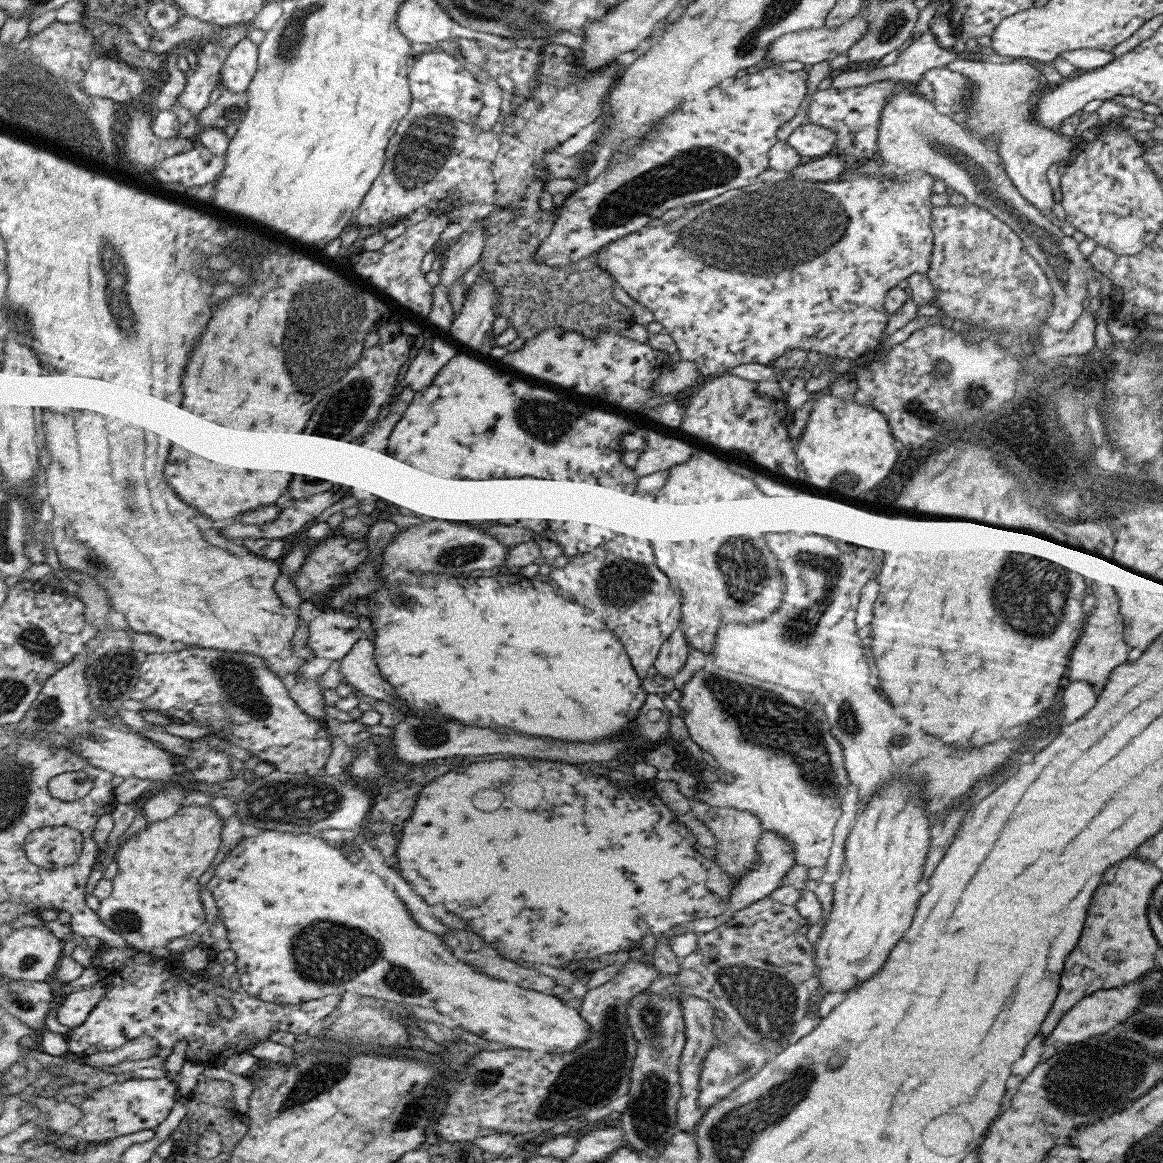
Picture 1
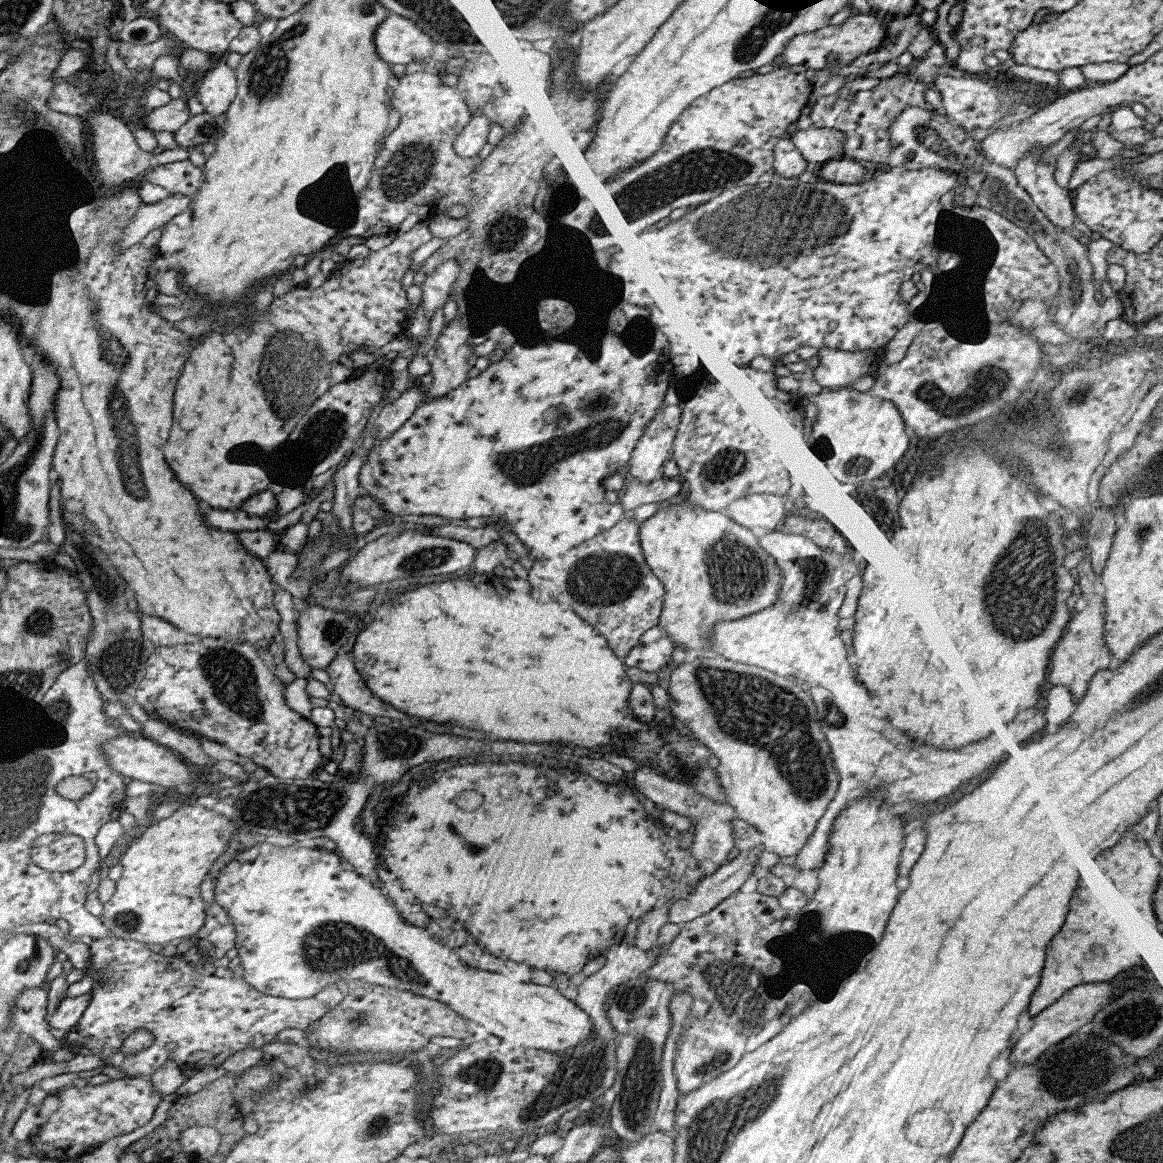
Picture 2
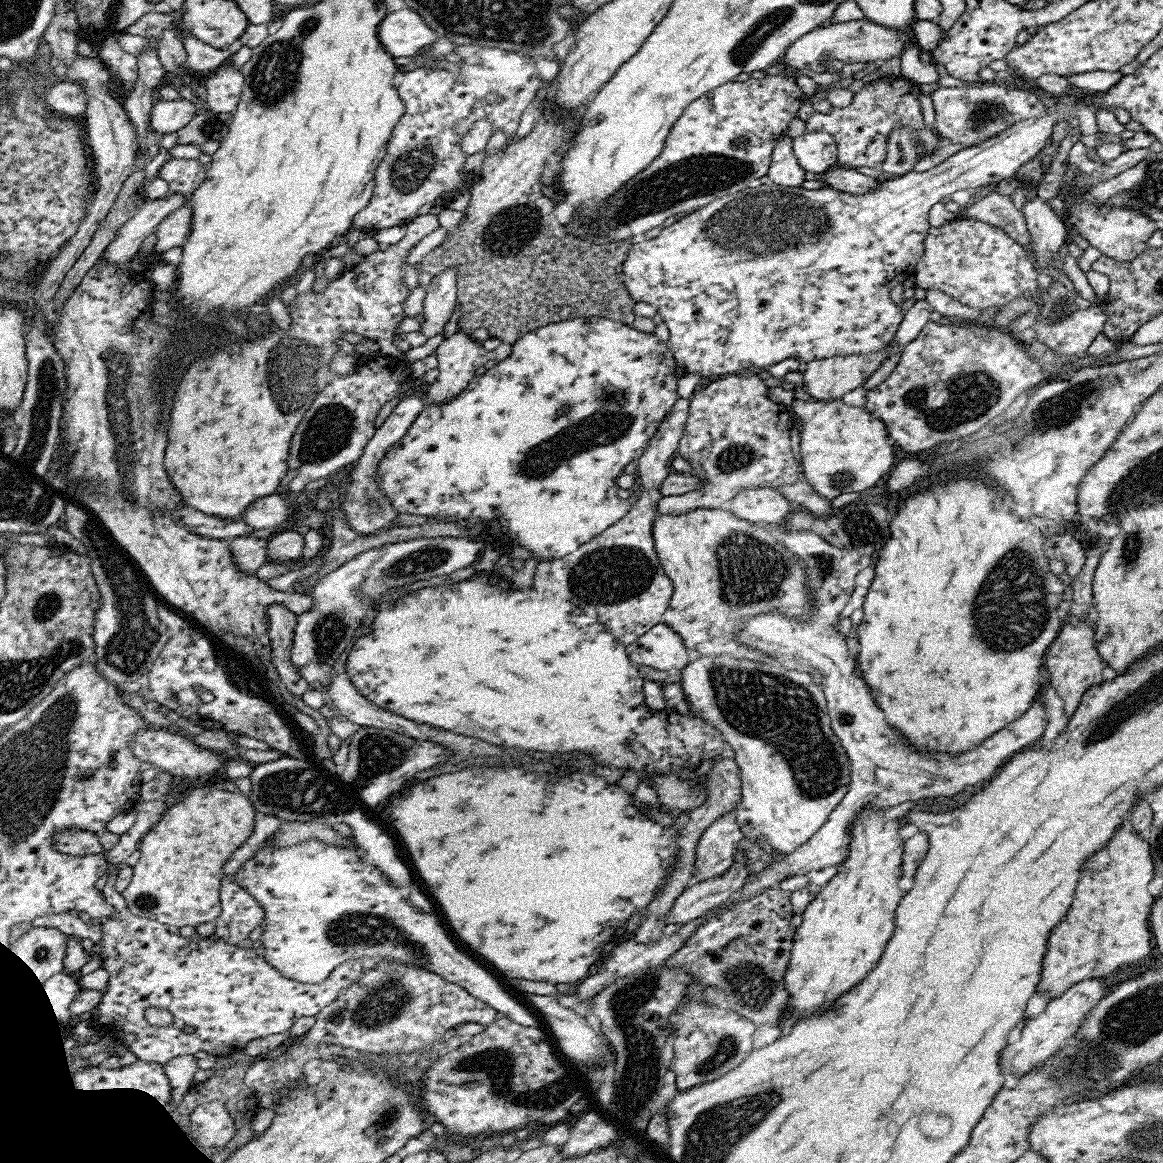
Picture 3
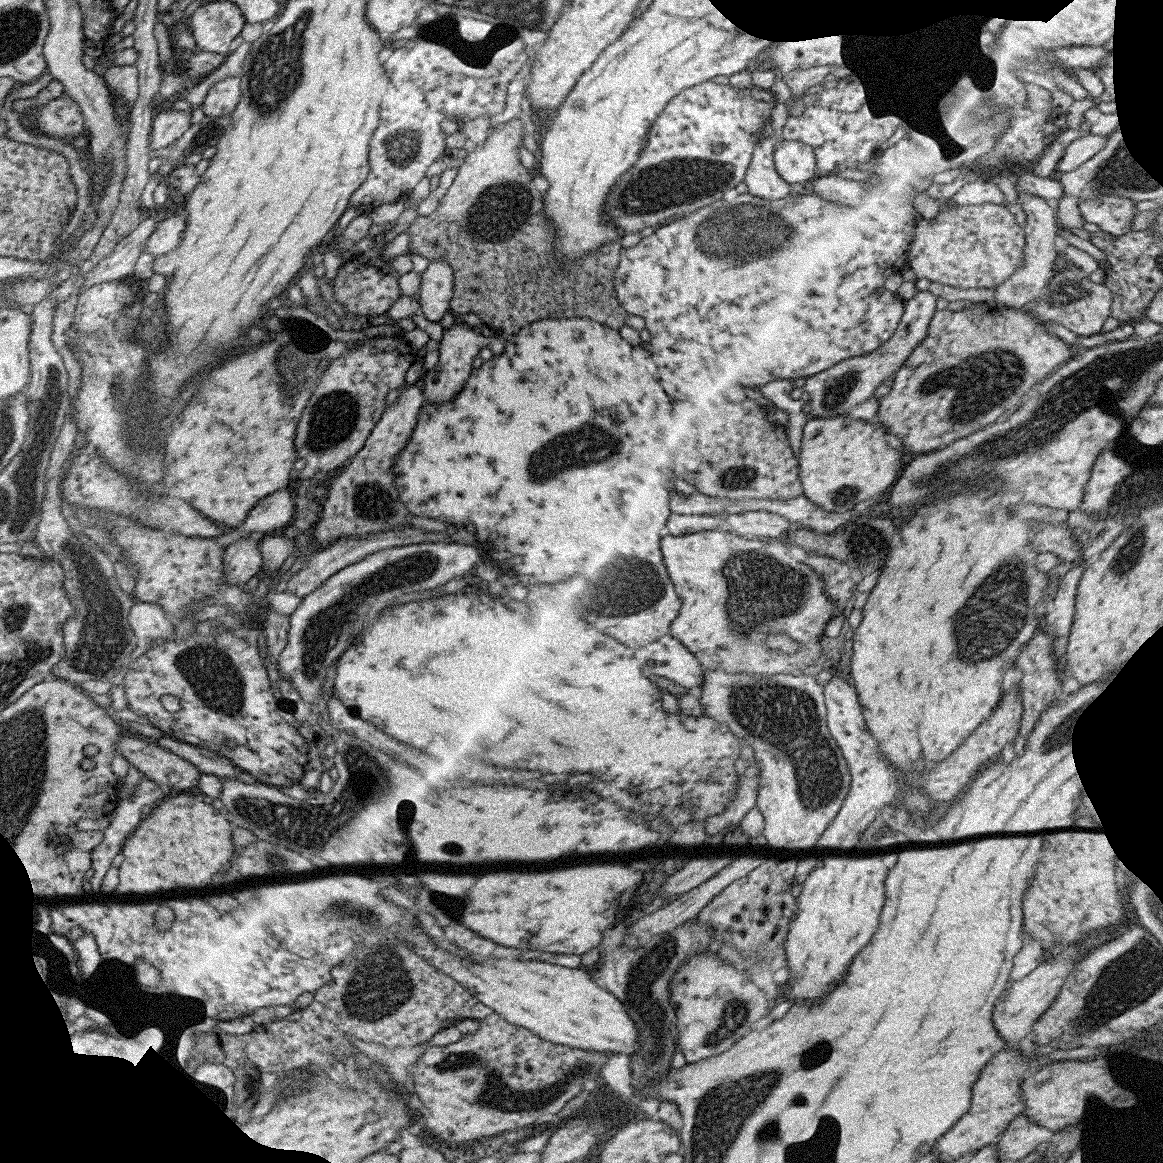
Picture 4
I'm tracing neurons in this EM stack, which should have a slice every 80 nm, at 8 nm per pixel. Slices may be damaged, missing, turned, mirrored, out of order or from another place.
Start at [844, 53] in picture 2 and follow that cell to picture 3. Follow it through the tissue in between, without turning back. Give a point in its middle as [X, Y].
[825, 50]

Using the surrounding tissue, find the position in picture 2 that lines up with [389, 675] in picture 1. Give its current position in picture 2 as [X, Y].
[367, 682]

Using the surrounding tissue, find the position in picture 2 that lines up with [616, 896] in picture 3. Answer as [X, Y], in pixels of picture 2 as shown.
[613, 896]

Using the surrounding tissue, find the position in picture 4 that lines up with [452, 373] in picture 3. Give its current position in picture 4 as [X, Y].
[453, 358]

